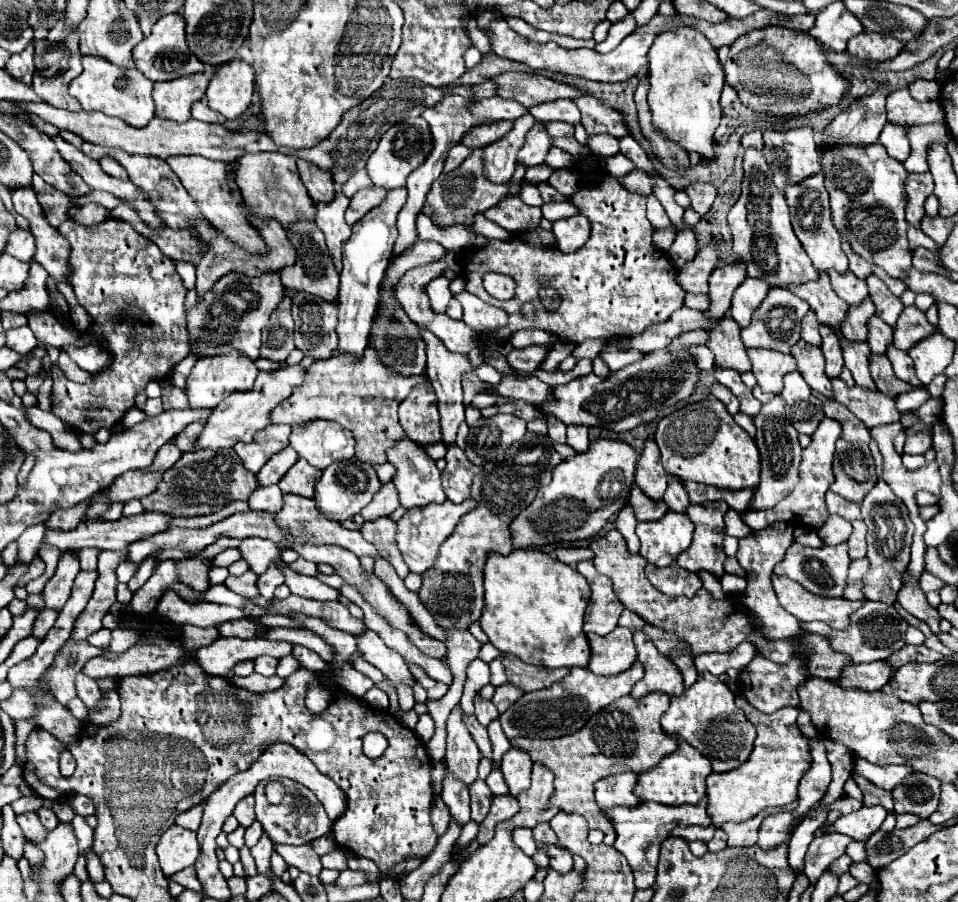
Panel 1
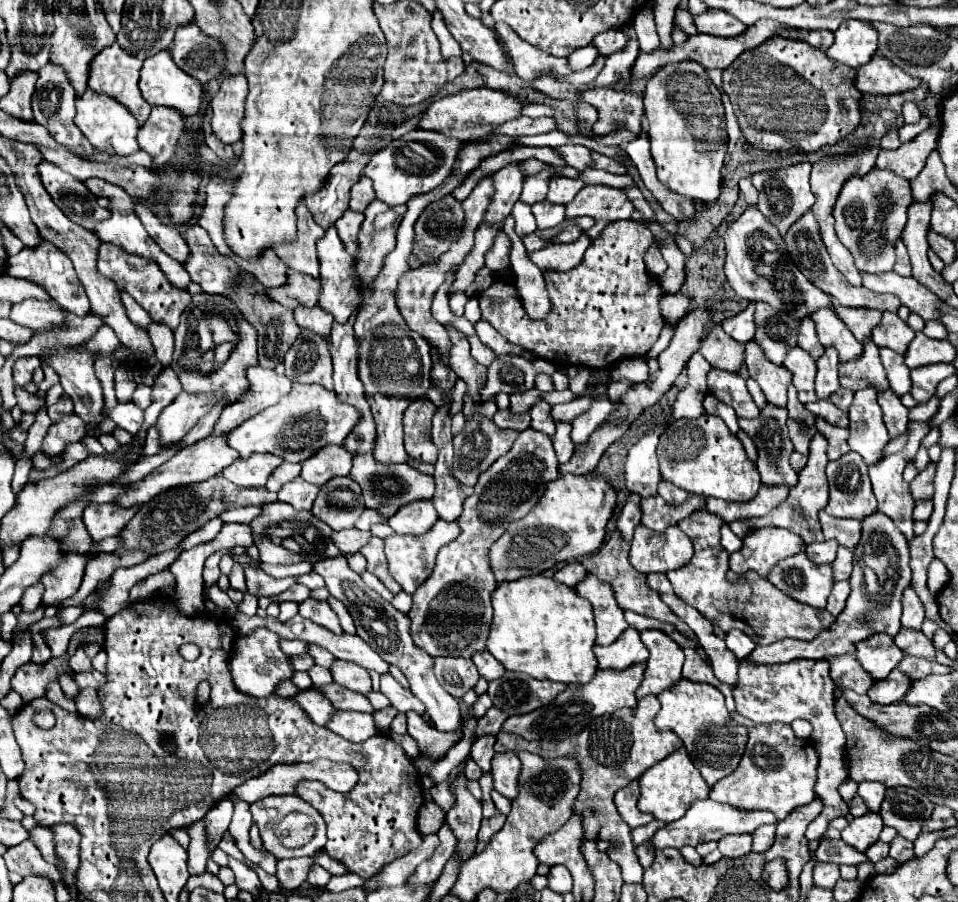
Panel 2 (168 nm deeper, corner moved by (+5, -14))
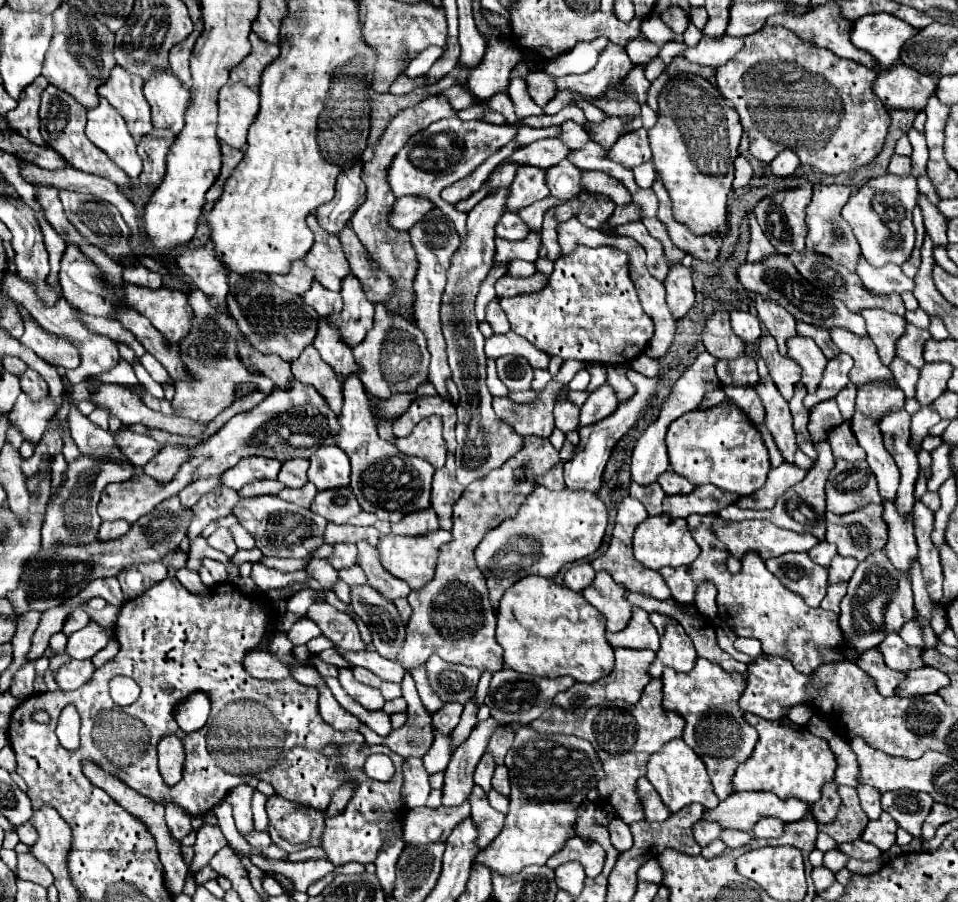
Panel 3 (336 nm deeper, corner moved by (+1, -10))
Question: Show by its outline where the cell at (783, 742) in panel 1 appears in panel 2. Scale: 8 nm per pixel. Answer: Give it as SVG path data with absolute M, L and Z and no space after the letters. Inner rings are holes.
M733 715L737 723L747 727L749 743L739 767L713 785L709 797L731 805L739 811L771 811L779 821L795 807L815 799L817 783L817 753L811 741L797 739L787 723L753 723L741 715Z

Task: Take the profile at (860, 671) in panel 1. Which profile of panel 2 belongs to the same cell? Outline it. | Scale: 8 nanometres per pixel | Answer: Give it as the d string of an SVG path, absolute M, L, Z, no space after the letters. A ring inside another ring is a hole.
M893 669L887 679L875 681L867 695L869 695L869 699L873 699L875 703L881 703L881 705L897 703L897 701L901 701L901 695L905 695L905 691L909 689L909 683L911 683L911 679L905 673Z

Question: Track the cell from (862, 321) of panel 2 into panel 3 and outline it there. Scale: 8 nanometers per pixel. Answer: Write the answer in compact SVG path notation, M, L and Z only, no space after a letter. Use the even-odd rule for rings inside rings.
M881 309L861 311L861 315L867 323L869 337L877 345L881 361L889 365L895 359L895 343L905 333L905 327L907 327L905 317L899 317Z

